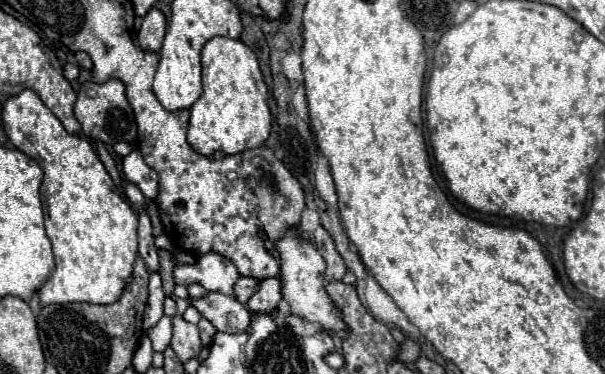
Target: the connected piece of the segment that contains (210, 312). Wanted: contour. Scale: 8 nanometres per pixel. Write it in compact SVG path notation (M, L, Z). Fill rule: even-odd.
M207 293L205 297L189 297L187 299L207 321L215 325L217 331L225 333L241 333L249 327L247 319L247 309L229 295L221 293Z

